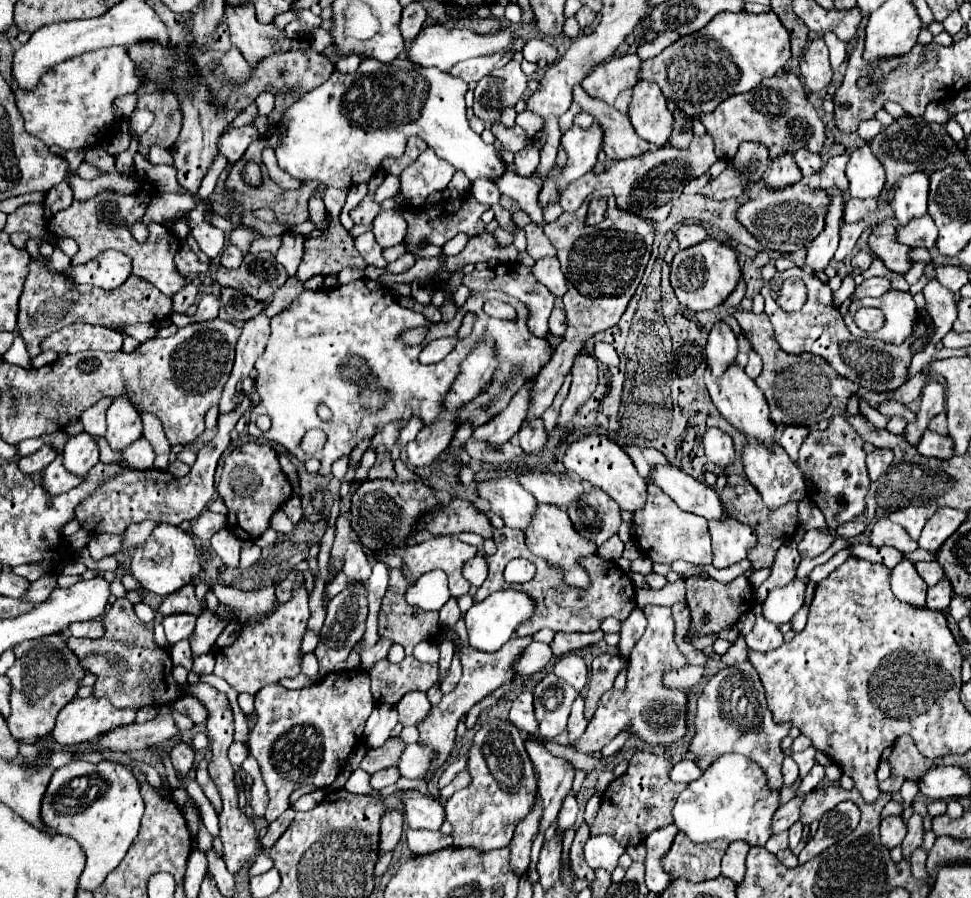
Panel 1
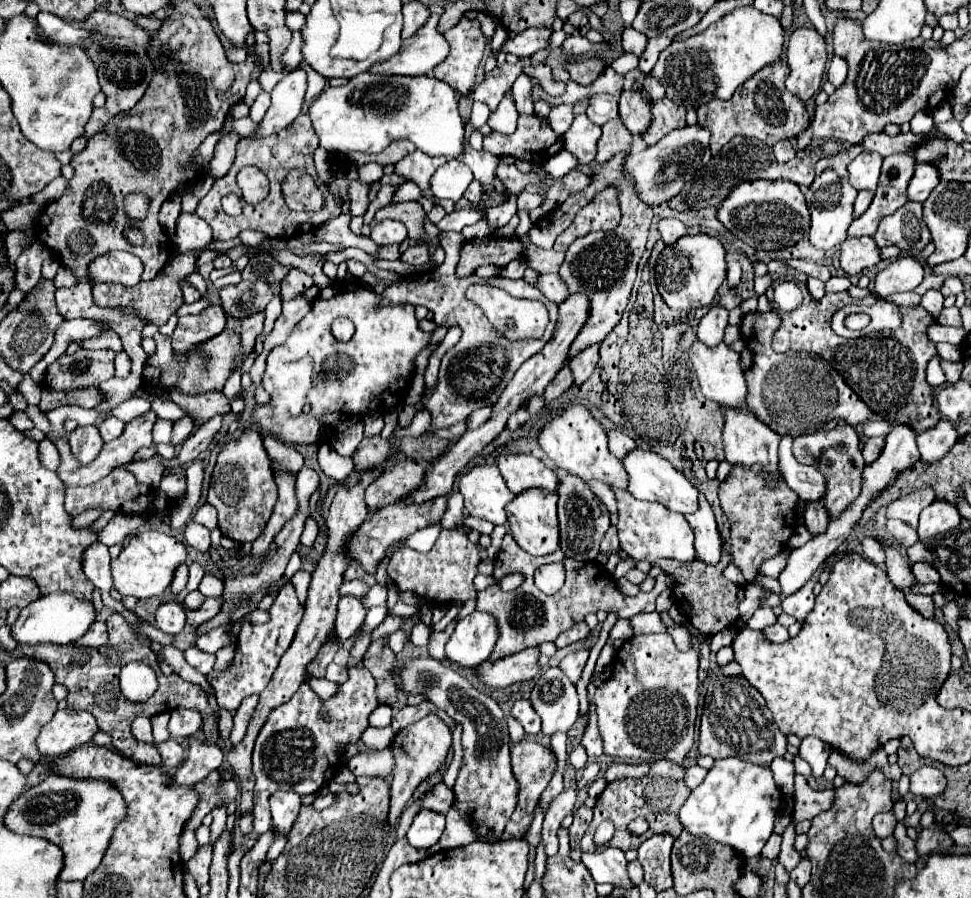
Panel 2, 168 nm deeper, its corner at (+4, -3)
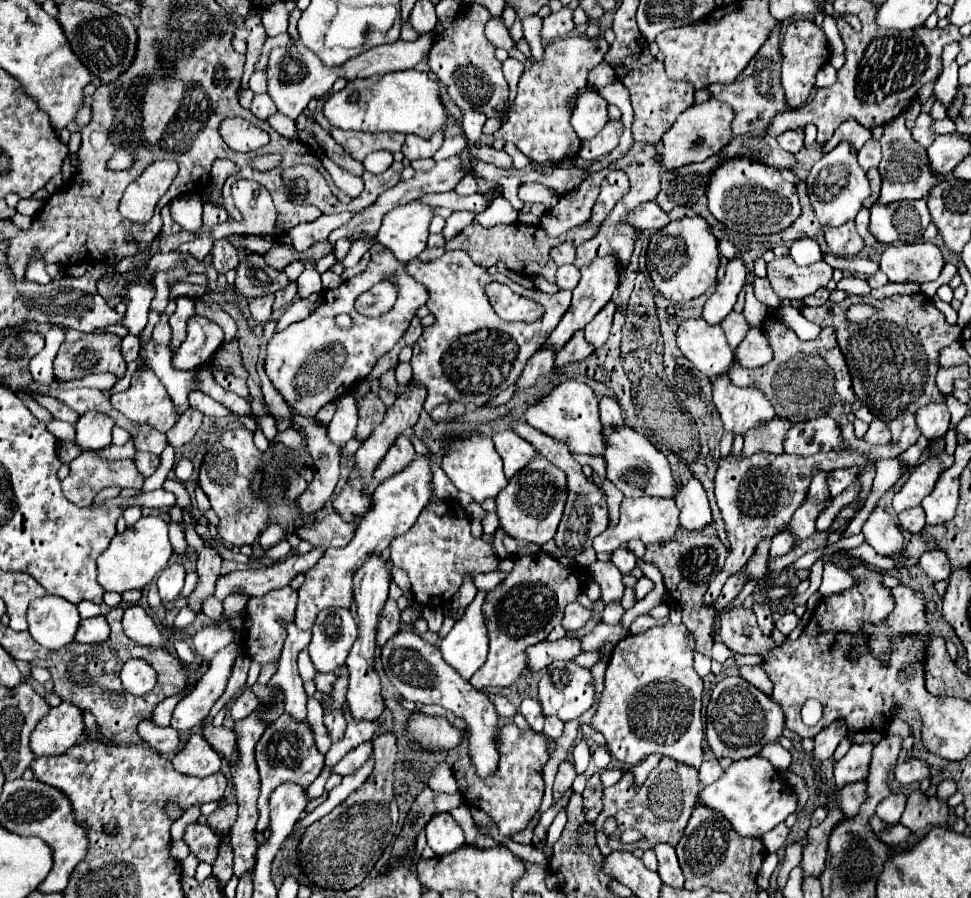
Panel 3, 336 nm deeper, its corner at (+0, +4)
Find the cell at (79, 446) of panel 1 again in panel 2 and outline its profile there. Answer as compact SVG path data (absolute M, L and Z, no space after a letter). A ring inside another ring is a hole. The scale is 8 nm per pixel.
M95 425L77 427L69 435L69 445L71 445L71 453L75 455L75 459L81 465L87 465L99 455L99 451L103 447L103 439L101 439L101 435L99 435Z

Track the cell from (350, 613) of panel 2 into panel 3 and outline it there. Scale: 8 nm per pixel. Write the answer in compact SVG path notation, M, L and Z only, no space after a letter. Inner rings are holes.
M323 610L313 624L313 638L307 646L309 658L317 672L333 672L343 666L357 638L357 624L349 610Z

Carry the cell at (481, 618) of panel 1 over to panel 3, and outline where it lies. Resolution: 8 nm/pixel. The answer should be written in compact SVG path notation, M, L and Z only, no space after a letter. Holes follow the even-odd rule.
M477 592L475 600L467 606L465 616L455 622L447 638L441 640L439 648L449 666L453 666L465 680L469 680L487 658L487 628L483 622L483 598L487 592Z

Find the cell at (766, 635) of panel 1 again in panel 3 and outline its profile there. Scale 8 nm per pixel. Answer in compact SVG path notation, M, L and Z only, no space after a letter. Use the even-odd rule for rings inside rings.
M787 612L787 614L783 614L783 616L775 622L775 628L781 630L783 636L787 636L789 632L793 632L793 630L797 628L797 624L799 624L799 618L795 616L795 612Z

